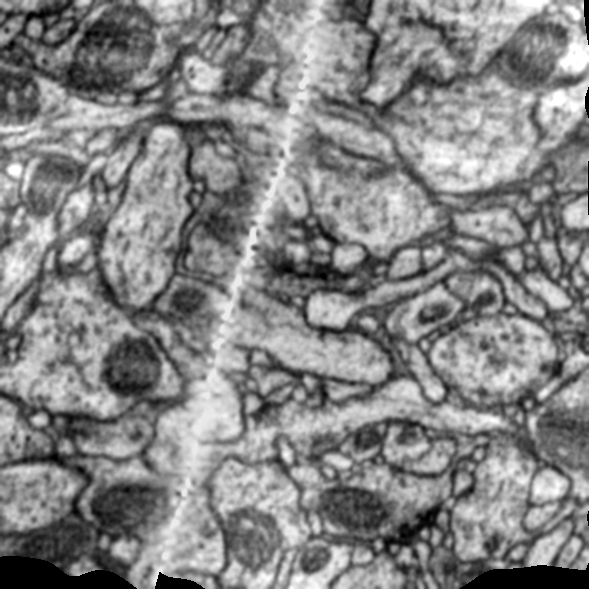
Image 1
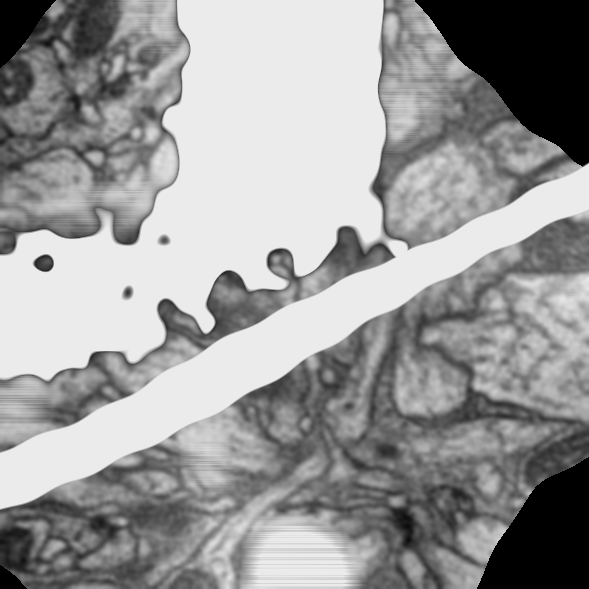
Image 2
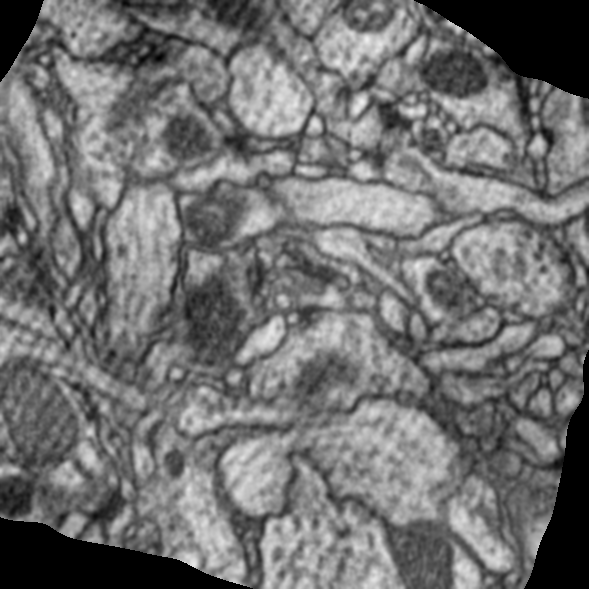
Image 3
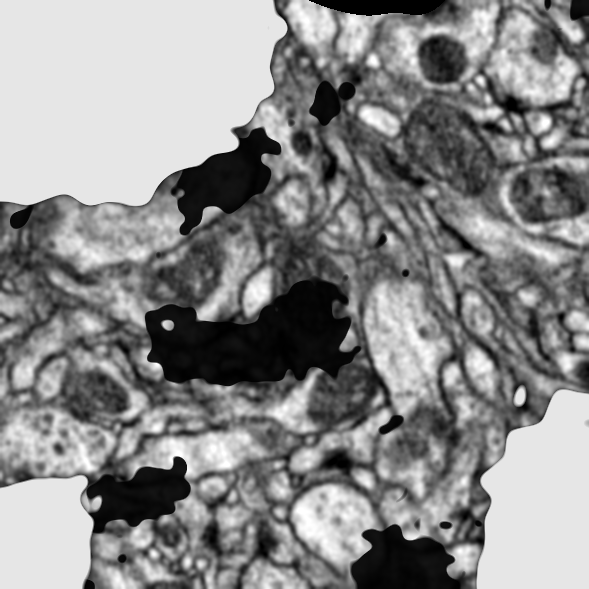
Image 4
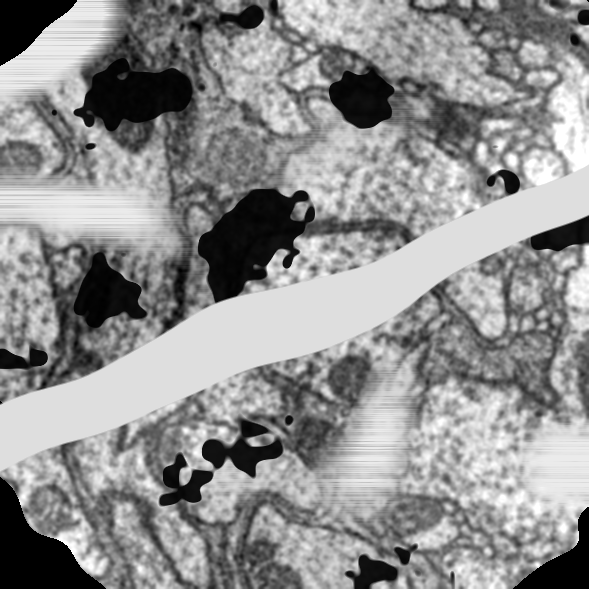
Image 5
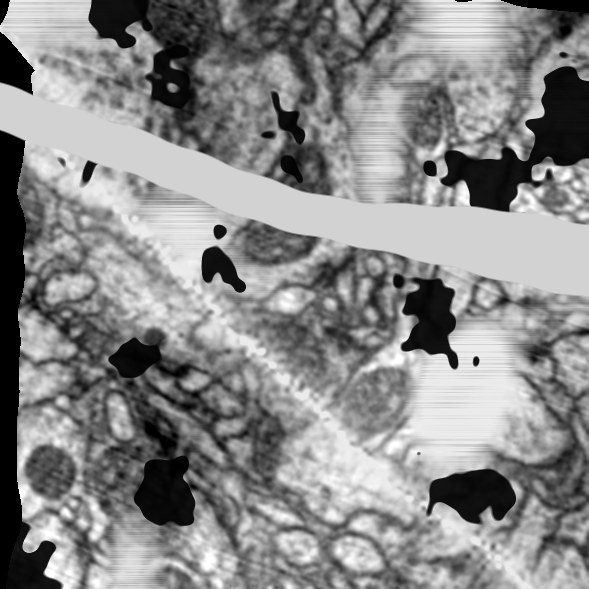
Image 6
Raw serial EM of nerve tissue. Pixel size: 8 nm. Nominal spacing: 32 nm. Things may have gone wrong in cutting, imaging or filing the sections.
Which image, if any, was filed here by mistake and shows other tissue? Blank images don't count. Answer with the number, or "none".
5

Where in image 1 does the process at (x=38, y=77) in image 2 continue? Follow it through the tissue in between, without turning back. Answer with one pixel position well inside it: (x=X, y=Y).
(x=259, y=507)

